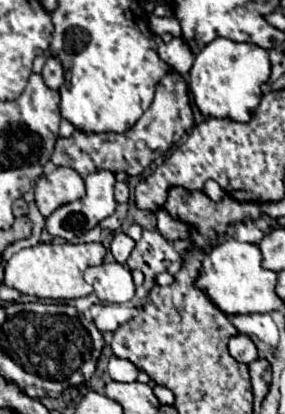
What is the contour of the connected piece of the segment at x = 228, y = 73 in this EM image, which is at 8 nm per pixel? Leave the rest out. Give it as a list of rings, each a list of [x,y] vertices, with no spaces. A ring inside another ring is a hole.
[[[229,39],[211,41],[197,57],[189,71],[189,91],[201,115],[249,121],[261,99],[261,85],[269,81],[269,53],[253,43],[235,43]]]

